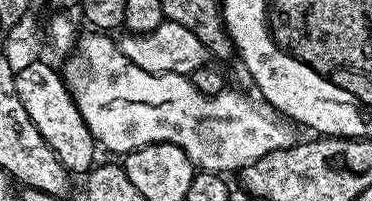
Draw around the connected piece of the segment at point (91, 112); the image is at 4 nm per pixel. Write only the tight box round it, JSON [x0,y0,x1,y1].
[73,31,292,175]

